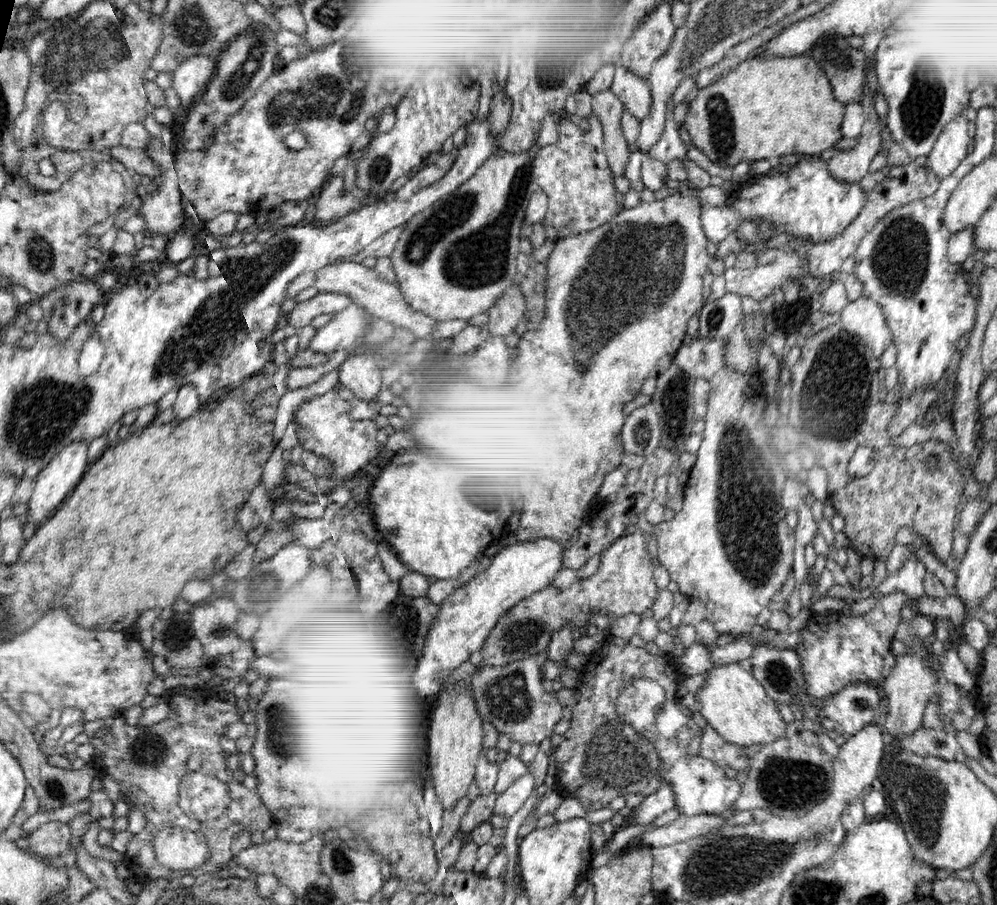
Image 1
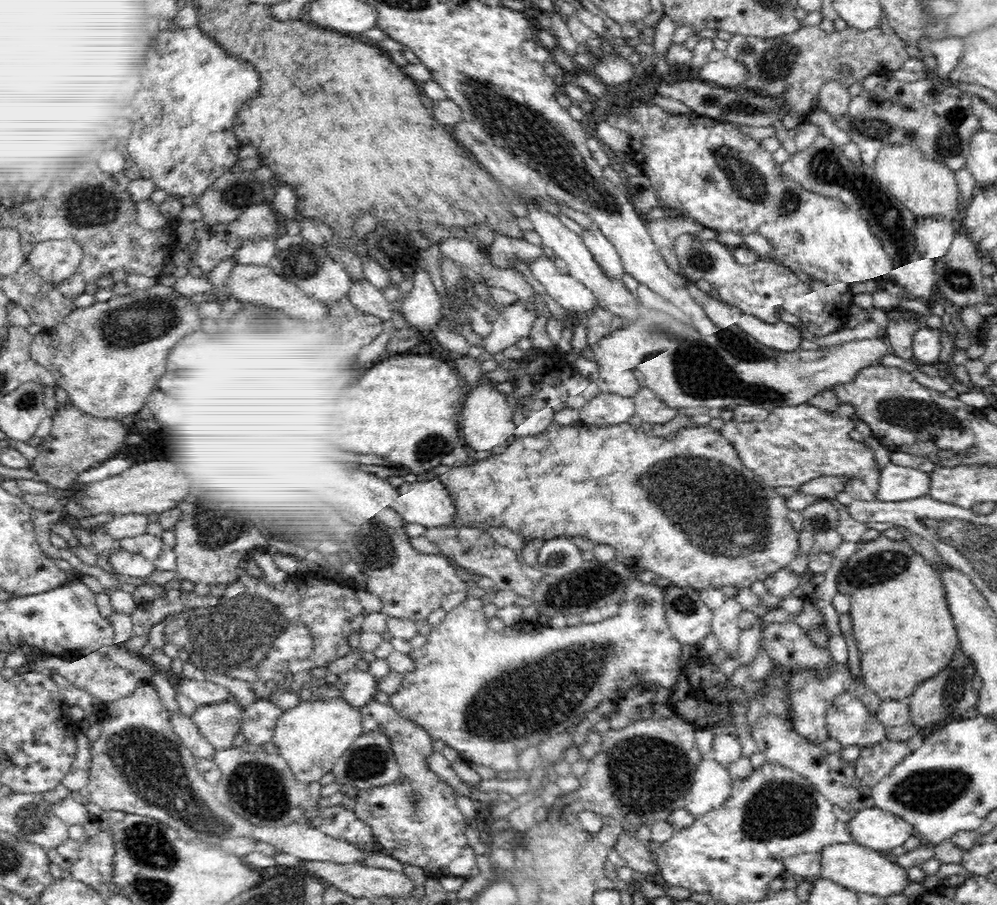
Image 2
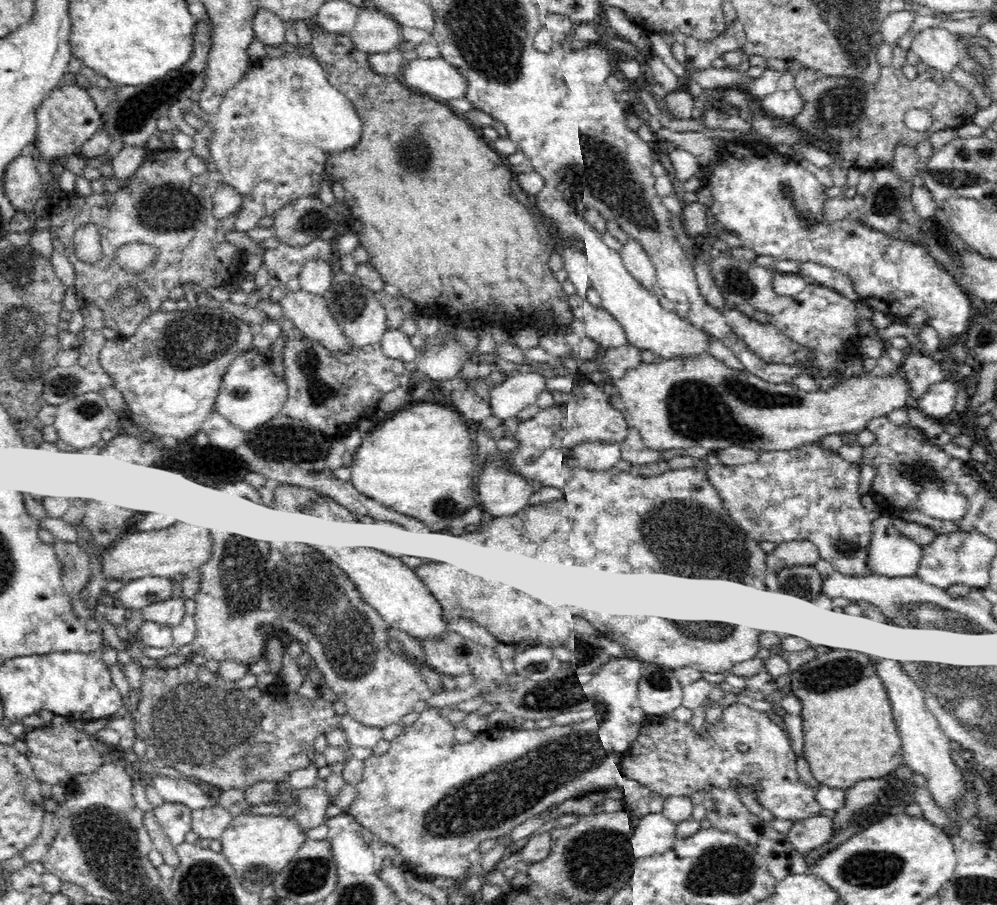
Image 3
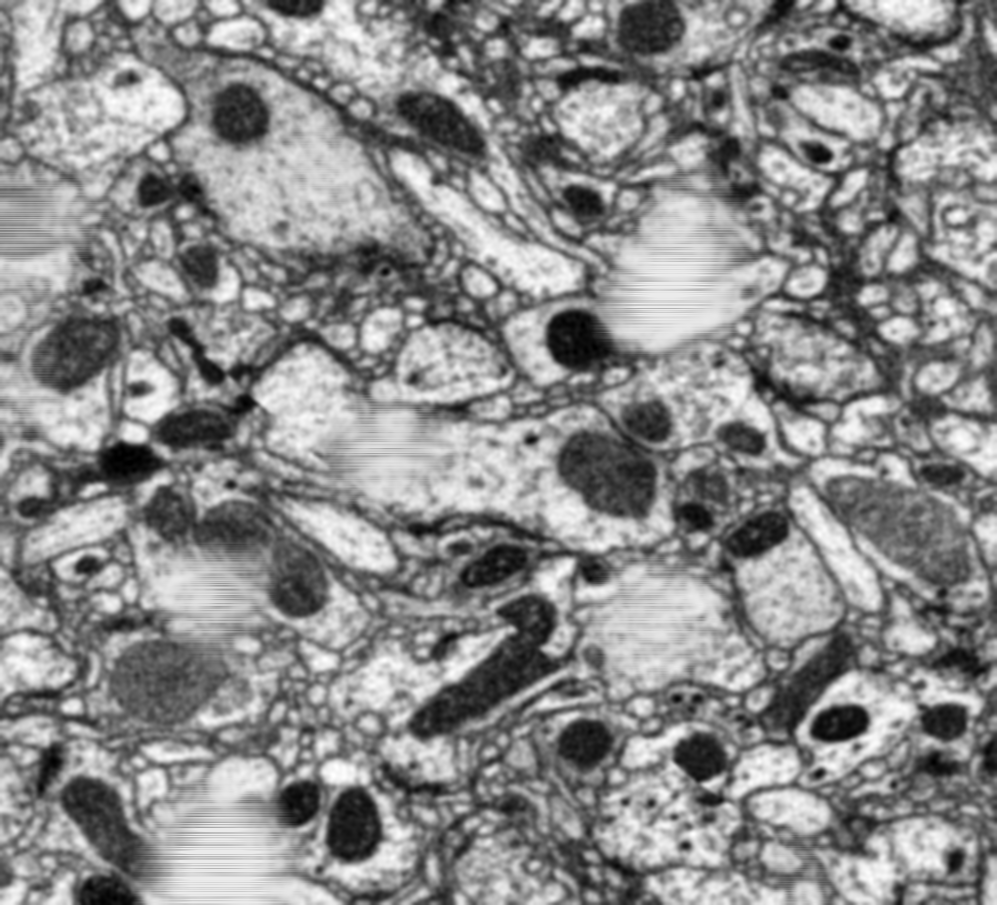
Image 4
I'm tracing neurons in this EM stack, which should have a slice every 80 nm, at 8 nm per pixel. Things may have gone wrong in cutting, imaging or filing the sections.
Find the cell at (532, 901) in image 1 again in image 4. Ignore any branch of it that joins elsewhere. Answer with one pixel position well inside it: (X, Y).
(26, 663)

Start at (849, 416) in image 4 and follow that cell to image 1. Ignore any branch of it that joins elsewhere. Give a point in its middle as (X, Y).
(651, 39)

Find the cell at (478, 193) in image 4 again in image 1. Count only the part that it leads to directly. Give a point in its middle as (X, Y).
(369, 291)

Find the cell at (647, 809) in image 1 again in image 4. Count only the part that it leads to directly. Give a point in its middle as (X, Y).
(169, 752)

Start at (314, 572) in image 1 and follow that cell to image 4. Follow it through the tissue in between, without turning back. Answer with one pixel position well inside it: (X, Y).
(157, 275)

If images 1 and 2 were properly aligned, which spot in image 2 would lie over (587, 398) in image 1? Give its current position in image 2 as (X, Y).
(586, 494)

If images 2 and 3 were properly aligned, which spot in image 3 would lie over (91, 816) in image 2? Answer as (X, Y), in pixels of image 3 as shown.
(47, 887)

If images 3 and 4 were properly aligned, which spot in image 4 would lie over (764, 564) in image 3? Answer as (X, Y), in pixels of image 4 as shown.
(673, 473)

